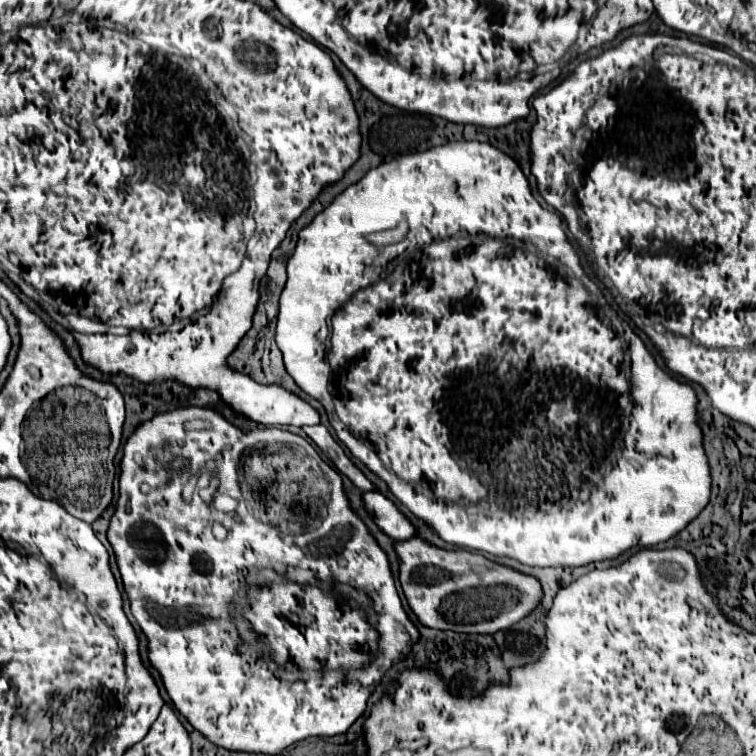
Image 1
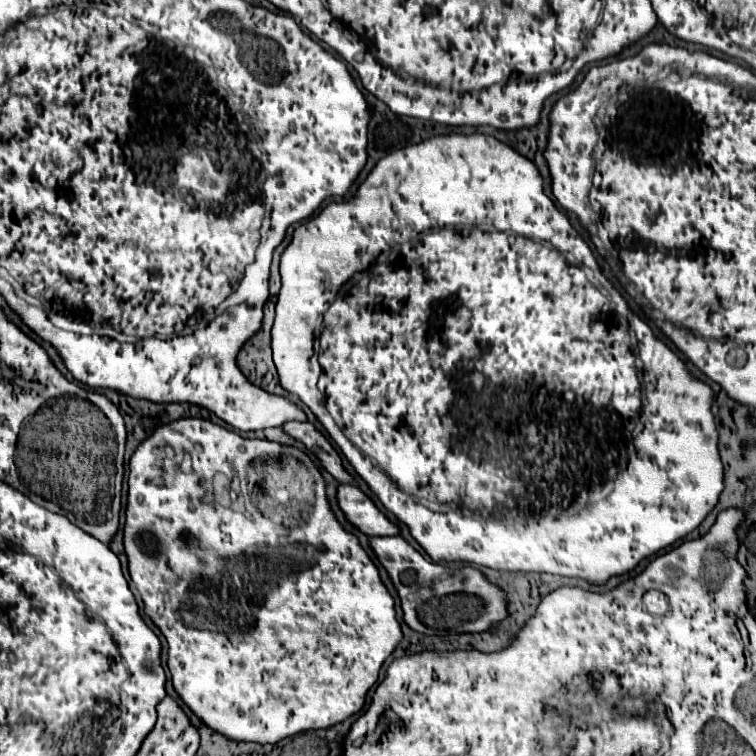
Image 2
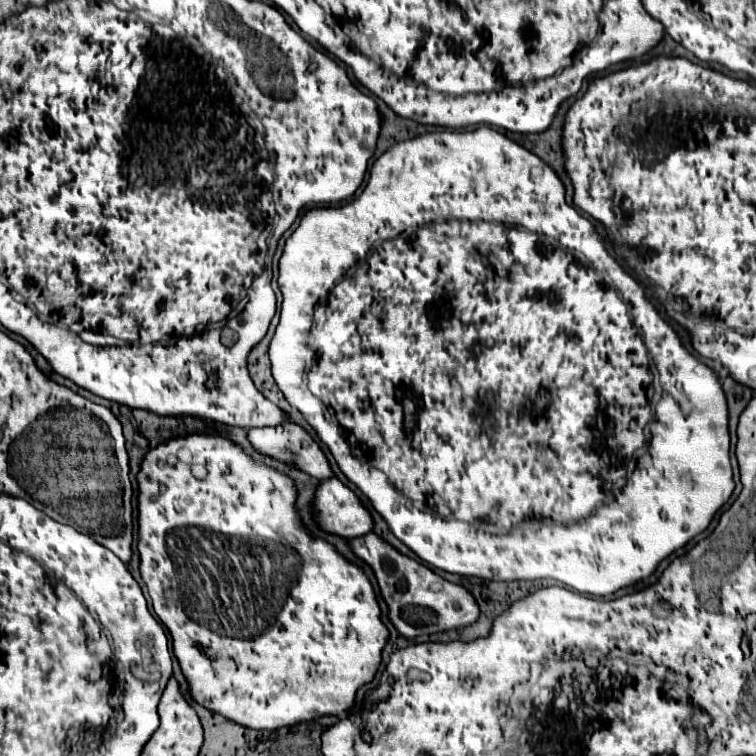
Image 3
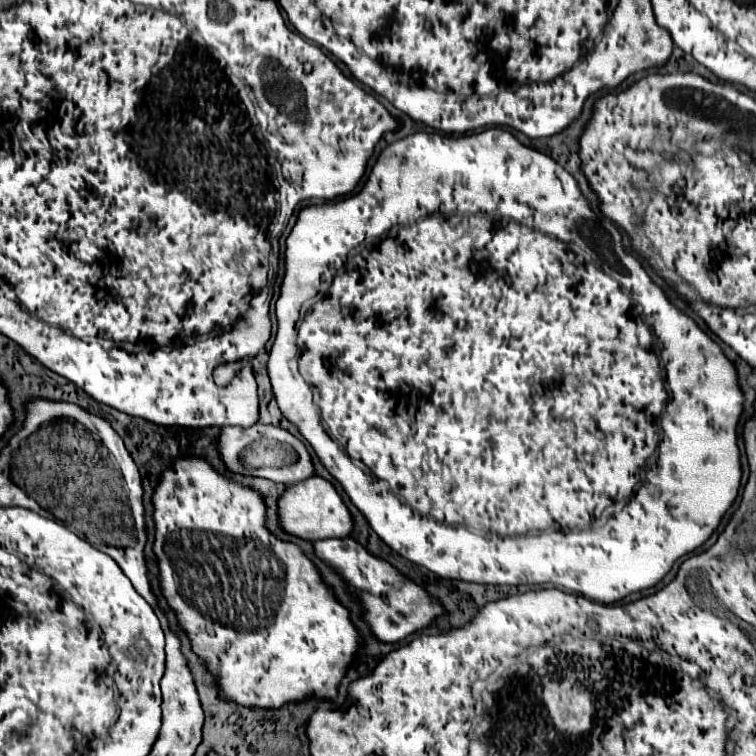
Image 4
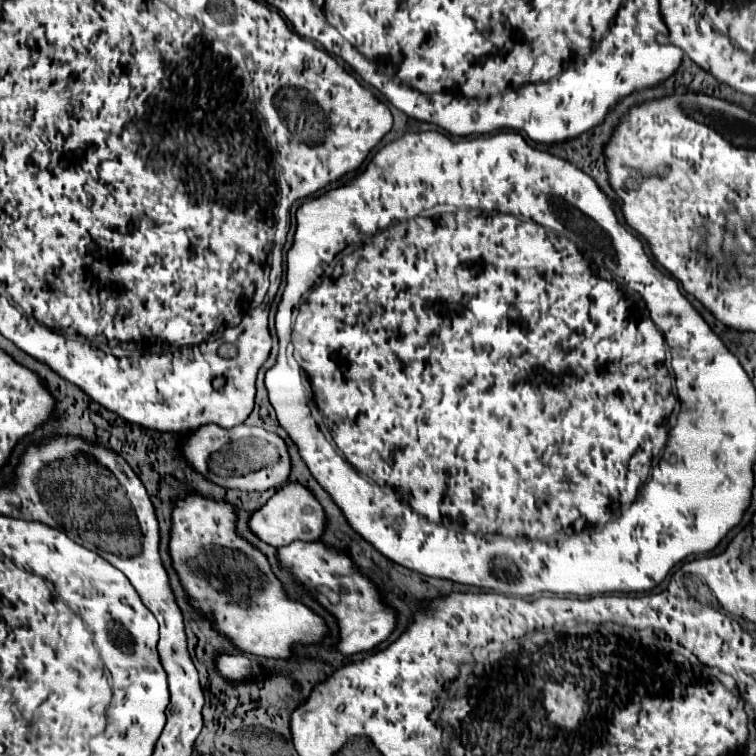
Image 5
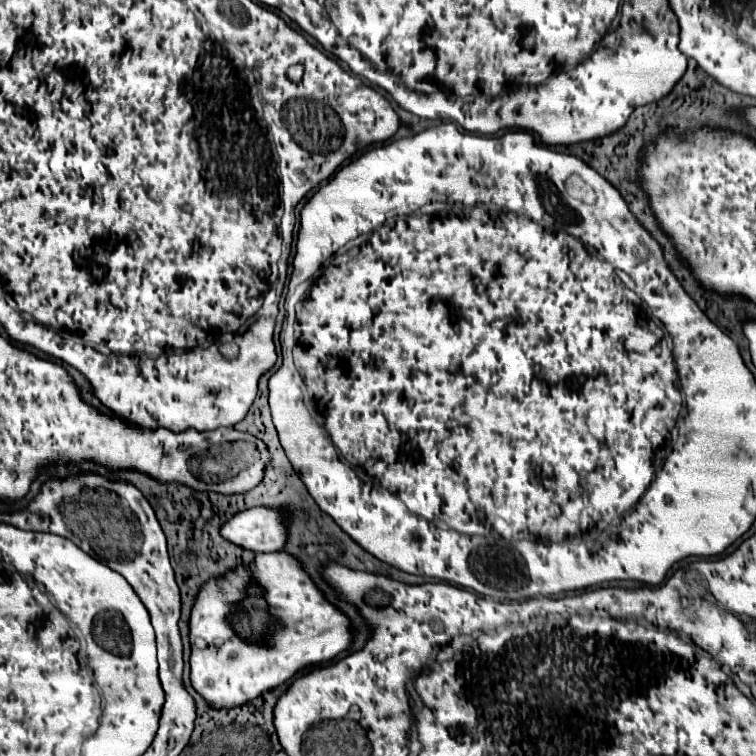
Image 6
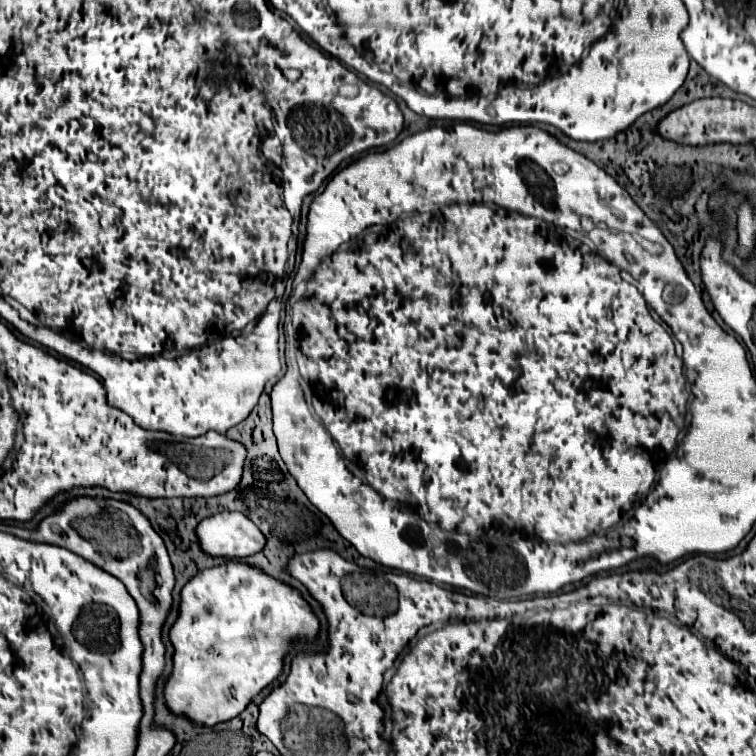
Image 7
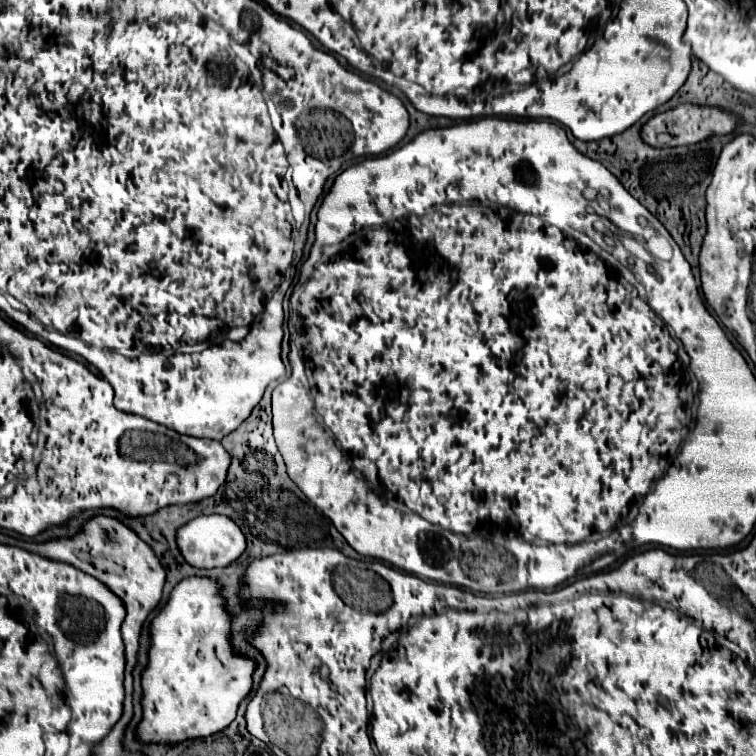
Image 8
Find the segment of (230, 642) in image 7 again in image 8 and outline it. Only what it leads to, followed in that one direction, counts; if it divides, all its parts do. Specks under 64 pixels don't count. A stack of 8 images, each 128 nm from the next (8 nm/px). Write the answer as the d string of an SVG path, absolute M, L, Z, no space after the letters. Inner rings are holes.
M198 576L184 578L148 626L150 650L142 670L142 720L136 728L136 736L144 744L174 746L184 740L206 738L224 730L236 718L240 702L252 688L254 662L232 652L232 646L228 644L228 614L224 612L224 600L218 590L220 586L216 580Z

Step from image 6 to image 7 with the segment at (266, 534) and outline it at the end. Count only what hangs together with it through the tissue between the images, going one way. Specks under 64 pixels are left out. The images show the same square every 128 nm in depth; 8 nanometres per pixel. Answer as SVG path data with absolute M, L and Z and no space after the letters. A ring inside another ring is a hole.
M220 512L196 526L198 546L208 556L246 558L262 550L262 532L242 512Z

